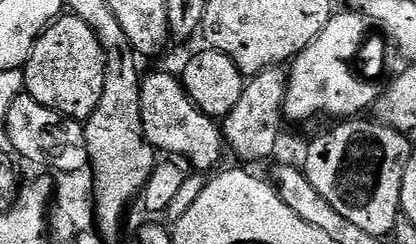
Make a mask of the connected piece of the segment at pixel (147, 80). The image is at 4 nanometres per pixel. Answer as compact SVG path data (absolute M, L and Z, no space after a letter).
M146 73L142 77L141 120L145 138L151 143L154 150L165 156L184 160L194 171L212 171L214 169L212 166L220 160L221 153L226 153L222 127L214 119L207 117L189 99L185 87L174 75L172 78L169 74Z

